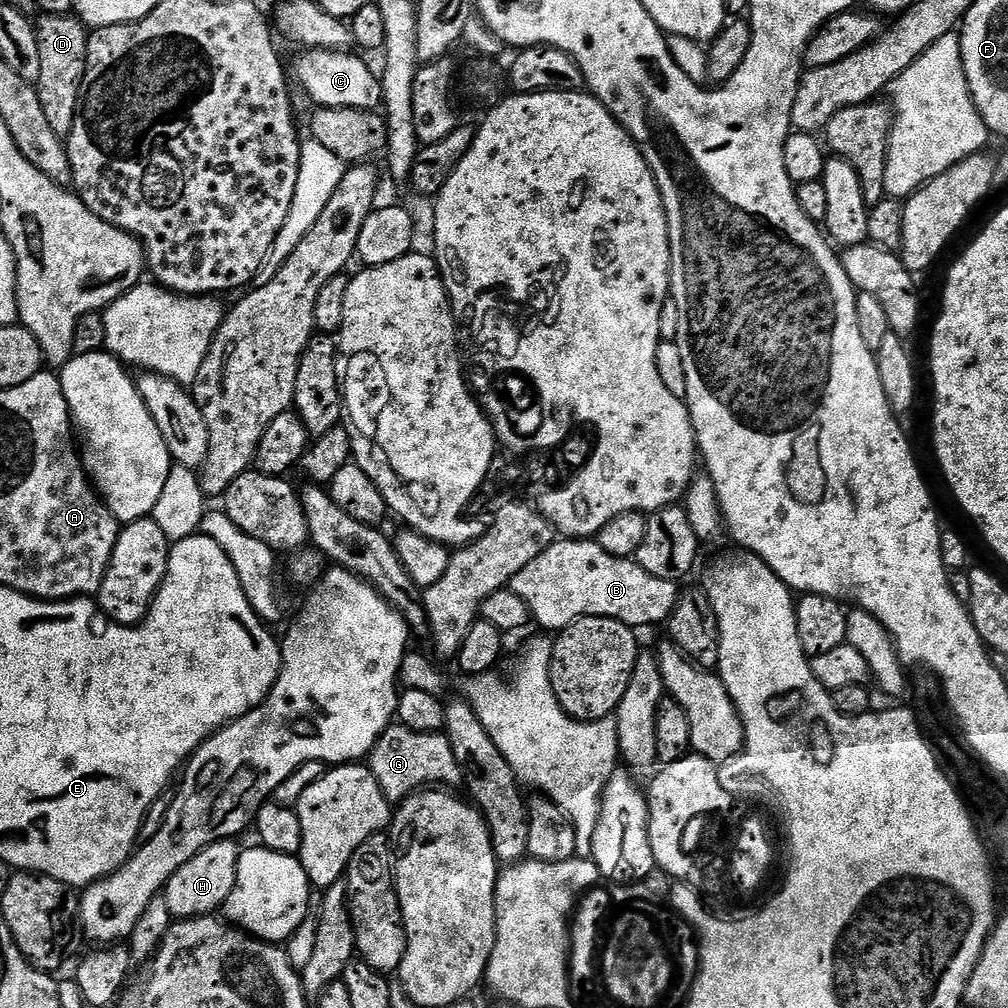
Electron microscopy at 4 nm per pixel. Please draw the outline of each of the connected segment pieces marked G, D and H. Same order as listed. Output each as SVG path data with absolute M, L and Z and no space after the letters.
M399 722L389 724L388 729L381 734L378 742L372 747L370 767L378 786L382 786L382 794L393 806L403 804L417 790L424 790L429 786L456 786L452 784L459 785L462 780L458 758L454 758L454 750L450 750L450 742L443 731L415 732Z
M41 15L36 24L38 38L38 55L42 58L42 67L38 69L36 93L38 102L42 102L42 110L54 134L66 138L70 130L74 130L74 114L78 114L78 98L84 75L88 69L89 29L83 20L75 15L50 16Z
M219 840L206 846L186 866L182 866L165 884L163 898L170 906L170 914L176 920L193 920L199 916L211 916L219 913L234 888L238 877L238 862L241 849L236 848L237 841Z

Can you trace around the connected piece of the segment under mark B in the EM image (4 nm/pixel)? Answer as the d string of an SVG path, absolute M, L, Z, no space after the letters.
M592 538L557 539L530 566L514 574L510 587L526 602L531 619L552 634L587 616L617 620L633 630L641 630L647 624L663 625L672 615L682 591L677 581L646 574L635 559L606 554Z

